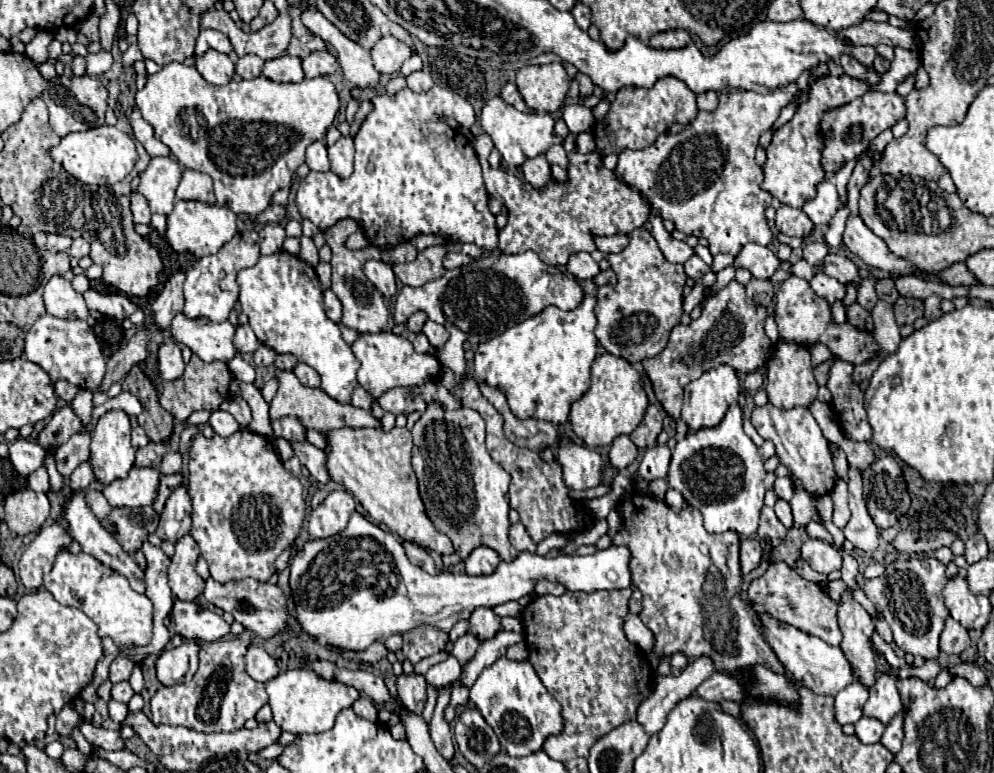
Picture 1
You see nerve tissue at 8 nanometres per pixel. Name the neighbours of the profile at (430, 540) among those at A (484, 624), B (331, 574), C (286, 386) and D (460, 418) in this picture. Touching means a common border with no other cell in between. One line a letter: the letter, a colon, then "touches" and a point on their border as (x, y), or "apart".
A: apart
B: touches (396, 536)
C: touches (352, 427)
D: touches (424, 503)

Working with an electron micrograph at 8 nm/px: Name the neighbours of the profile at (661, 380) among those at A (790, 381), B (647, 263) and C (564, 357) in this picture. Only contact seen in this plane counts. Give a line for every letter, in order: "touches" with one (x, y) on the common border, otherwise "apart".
A: touches (770, 357)
B: touches (664, 347)
C: apart

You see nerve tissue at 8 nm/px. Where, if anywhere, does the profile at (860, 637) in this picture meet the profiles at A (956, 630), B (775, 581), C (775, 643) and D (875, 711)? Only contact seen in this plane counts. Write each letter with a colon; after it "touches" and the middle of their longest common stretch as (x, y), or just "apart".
A: apart
B: touches (838, 624)
C: touches (849, 662)
D: touches (874, 681)

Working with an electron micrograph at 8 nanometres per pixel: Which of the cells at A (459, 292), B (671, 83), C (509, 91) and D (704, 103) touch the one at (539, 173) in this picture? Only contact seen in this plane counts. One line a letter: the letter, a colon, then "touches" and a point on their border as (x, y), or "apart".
A: apart
B: apart
C: apart
D: apart

